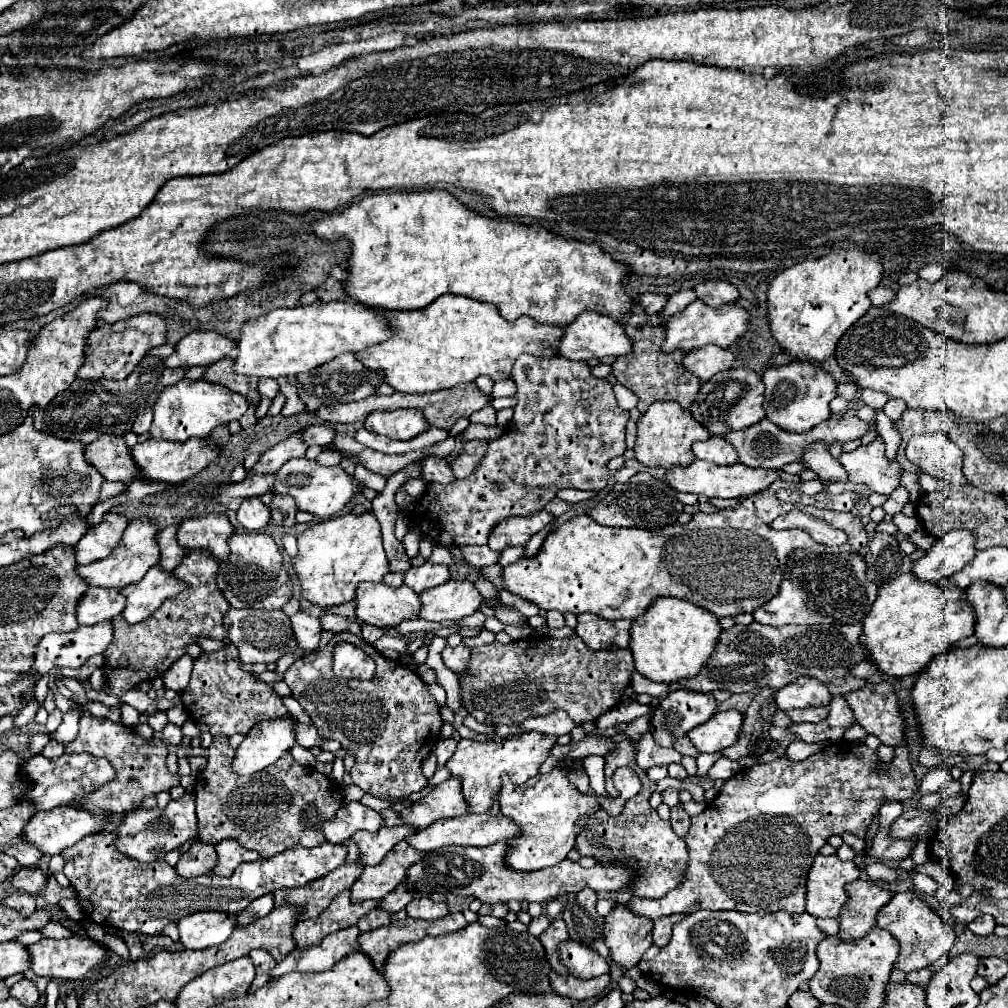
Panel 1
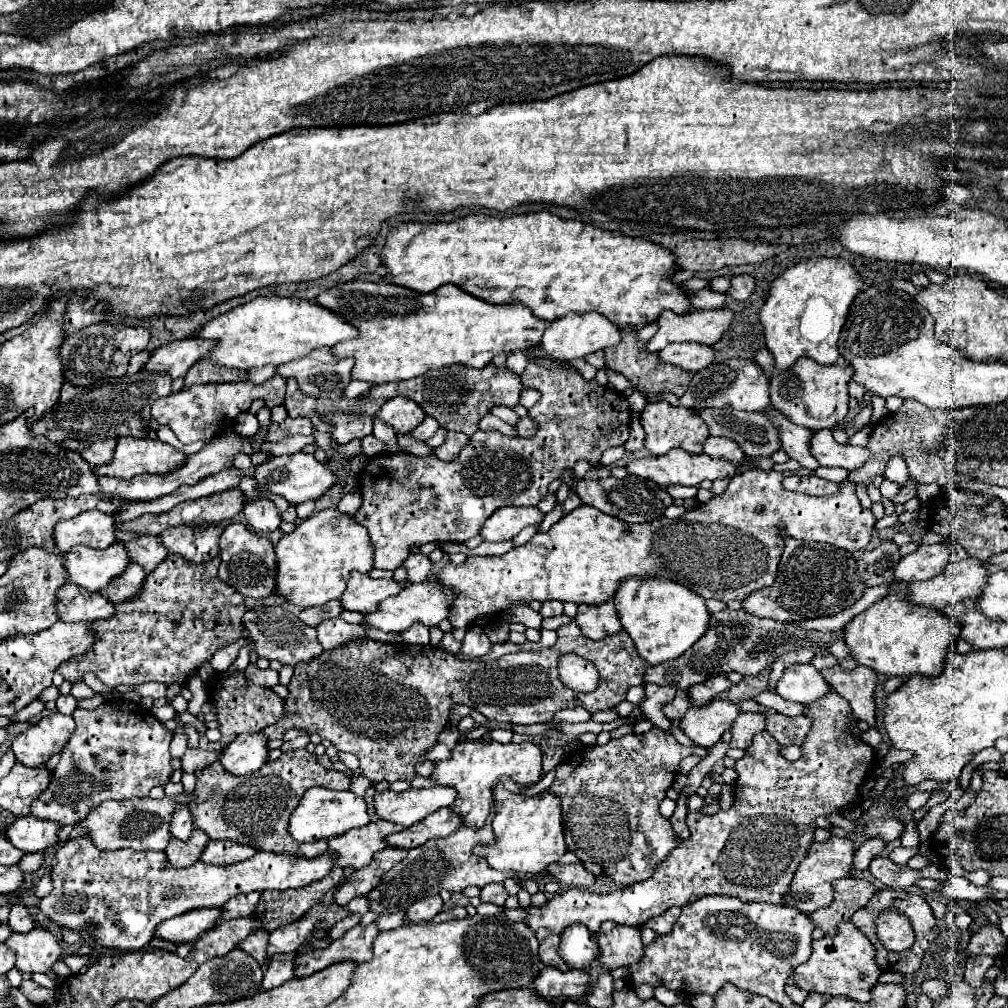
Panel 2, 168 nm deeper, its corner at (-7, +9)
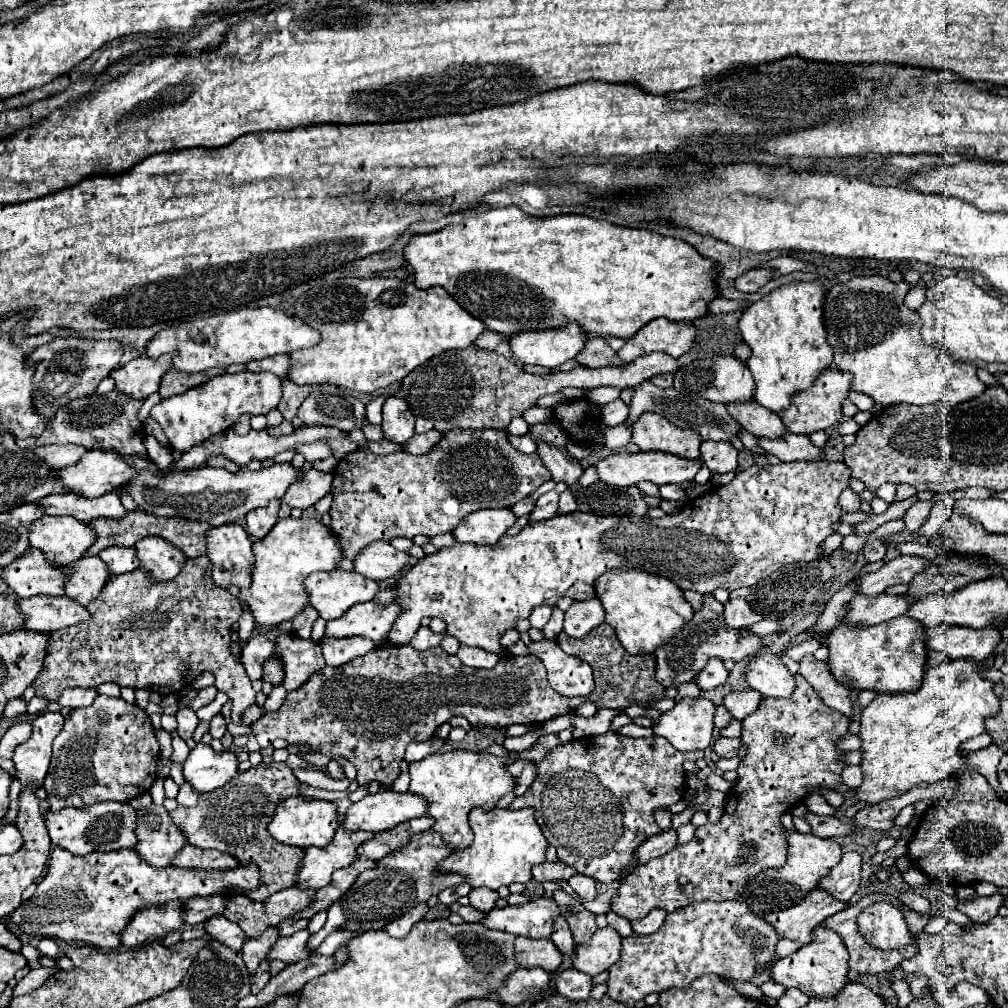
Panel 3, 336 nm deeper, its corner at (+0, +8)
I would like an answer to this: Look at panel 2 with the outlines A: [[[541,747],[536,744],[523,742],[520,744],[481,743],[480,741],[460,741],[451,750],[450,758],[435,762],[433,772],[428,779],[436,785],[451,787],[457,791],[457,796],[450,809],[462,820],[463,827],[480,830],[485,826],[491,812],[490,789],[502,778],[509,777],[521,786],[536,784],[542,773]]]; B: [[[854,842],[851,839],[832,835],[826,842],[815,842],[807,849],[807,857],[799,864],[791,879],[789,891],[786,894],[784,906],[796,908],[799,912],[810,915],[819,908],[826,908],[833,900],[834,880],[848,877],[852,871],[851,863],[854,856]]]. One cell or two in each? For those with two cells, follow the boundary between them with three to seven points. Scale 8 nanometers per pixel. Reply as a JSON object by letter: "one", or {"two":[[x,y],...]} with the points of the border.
{"A":"one","B":"one"}

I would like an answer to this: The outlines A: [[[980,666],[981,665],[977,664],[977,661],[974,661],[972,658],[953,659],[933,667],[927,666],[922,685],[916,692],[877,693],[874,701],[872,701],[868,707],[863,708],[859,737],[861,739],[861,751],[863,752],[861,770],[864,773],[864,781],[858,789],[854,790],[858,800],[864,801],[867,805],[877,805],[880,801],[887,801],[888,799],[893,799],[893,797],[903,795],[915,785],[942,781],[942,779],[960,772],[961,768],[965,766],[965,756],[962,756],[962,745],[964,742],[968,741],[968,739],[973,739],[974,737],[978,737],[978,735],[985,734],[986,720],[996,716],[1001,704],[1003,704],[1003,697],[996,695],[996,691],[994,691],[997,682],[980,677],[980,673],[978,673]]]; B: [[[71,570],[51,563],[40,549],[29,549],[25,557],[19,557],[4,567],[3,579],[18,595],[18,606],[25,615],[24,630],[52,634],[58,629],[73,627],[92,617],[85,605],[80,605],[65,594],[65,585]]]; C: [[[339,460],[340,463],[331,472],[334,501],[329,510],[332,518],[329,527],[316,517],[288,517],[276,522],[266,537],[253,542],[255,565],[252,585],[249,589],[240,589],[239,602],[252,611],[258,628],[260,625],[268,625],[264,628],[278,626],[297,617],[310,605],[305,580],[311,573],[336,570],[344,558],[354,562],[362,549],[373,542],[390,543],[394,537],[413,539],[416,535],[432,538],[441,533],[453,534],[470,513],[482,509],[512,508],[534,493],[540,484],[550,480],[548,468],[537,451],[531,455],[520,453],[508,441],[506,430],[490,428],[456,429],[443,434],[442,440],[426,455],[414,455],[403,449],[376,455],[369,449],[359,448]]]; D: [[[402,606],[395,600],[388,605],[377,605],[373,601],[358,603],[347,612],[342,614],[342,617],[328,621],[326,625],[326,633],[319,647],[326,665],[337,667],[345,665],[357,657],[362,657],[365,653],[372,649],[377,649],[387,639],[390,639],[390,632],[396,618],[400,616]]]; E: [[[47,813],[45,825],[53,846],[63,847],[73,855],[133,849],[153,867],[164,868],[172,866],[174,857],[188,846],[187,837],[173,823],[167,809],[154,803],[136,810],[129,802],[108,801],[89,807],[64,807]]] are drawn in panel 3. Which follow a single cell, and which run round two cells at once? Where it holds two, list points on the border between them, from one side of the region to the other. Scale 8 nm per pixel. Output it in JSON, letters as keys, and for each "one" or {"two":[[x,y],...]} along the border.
{"A":"one","B":{"two":[[65,594],[36,594],[18,598]]},"C":{"two":[[329,526],[340,540],[344,557]]},"D":{"two":[[324,637],[341,638],[343,636],[359,635],[368,636],[381,643]]},"E":{"two":[[139,810],[136,820],[137,842],[132,848]]}}

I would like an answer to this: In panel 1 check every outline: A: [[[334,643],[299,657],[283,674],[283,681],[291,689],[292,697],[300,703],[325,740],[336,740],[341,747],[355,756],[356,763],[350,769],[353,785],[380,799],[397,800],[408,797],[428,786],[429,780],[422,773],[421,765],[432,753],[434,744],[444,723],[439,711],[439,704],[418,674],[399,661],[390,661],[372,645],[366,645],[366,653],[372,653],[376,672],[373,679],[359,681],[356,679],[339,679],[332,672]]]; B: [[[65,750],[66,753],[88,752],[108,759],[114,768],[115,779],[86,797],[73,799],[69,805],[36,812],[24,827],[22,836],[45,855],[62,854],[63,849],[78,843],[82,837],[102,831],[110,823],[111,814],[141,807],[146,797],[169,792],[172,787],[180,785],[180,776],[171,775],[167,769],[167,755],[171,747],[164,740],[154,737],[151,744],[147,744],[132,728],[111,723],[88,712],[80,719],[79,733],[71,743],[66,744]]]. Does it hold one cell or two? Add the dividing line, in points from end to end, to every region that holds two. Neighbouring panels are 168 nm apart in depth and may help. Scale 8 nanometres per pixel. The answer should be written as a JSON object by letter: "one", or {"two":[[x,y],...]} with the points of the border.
{"A":"one","B":{"two":[[70,804],[79,805],[98,814],[109,815]]}}

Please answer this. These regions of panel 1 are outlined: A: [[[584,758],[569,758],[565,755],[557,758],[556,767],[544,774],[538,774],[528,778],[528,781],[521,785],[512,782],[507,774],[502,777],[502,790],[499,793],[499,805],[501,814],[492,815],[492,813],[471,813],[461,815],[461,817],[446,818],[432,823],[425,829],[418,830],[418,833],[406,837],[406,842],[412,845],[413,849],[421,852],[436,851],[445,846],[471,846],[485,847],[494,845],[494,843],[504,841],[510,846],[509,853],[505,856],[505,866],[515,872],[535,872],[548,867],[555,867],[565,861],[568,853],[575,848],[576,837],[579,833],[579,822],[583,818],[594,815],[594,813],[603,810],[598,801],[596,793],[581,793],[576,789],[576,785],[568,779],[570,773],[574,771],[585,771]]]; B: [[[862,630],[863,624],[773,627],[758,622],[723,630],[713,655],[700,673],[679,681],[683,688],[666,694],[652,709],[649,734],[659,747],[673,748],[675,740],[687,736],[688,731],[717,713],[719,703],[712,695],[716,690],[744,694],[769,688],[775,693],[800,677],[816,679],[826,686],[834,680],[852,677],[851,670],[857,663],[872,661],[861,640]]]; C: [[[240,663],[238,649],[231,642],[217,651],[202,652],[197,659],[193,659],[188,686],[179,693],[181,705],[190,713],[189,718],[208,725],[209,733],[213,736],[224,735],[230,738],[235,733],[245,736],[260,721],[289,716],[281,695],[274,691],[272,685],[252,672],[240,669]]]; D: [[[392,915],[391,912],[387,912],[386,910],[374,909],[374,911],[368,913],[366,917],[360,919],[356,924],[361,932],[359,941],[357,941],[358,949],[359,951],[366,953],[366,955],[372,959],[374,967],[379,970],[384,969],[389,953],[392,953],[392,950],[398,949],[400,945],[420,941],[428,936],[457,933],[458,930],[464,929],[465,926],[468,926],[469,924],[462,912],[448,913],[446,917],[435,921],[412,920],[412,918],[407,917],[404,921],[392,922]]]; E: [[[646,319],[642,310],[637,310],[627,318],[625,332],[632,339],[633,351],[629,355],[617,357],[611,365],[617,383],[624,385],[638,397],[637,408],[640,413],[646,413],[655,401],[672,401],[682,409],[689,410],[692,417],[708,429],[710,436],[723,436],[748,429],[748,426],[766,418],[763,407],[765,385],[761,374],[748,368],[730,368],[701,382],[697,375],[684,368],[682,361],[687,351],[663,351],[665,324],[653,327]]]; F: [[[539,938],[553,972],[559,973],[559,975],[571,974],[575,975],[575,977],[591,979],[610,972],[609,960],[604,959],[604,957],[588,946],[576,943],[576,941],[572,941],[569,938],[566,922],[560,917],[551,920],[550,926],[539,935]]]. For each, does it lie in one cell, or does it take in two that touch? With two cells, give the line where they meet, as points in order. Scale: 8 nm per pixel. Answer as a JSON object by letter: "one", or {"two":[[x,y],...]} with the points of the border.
{"A":{"two":[[500,814],[507,816],[520,829],[520,833],[516,837],[511,837],[506,841]]},"B":{"two":[[683,688],[686,687],[693,691],[711,694]]},"C":"one","D":{"two":[[392,922],[376,928],[361,932]]},"E":{"two":[[701,382],[699,391],[689,409]]},"F":{"two":[[568,937],[558,947],[558,952],[559,959],[569,973]]}}

